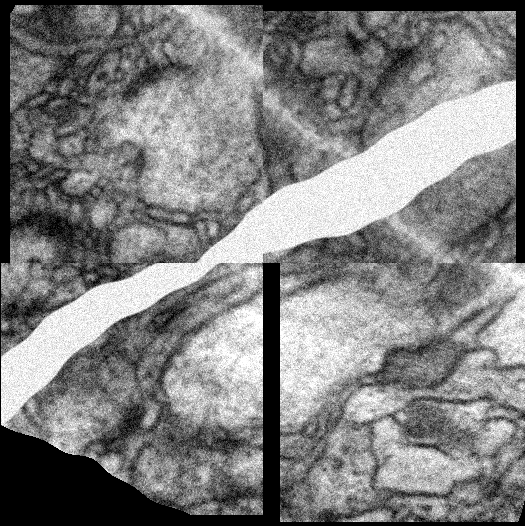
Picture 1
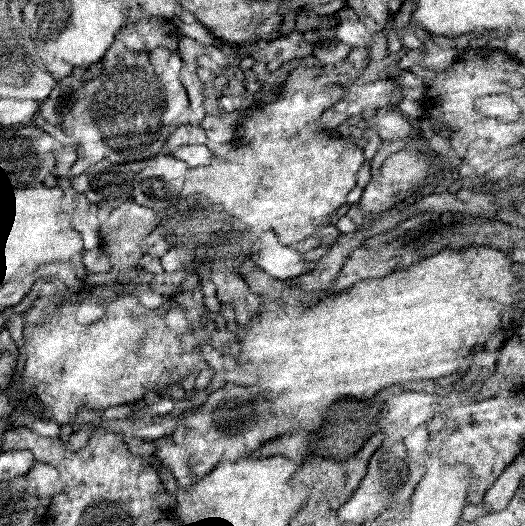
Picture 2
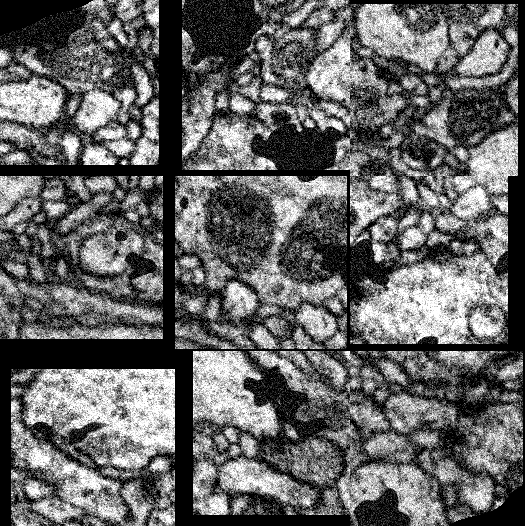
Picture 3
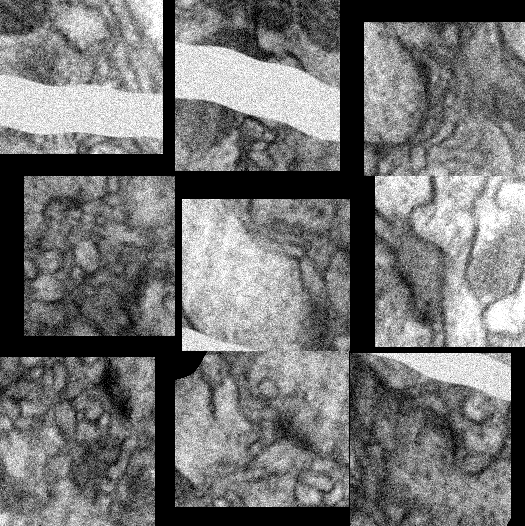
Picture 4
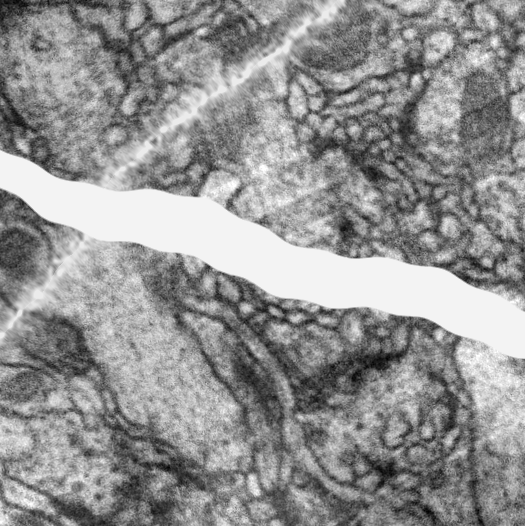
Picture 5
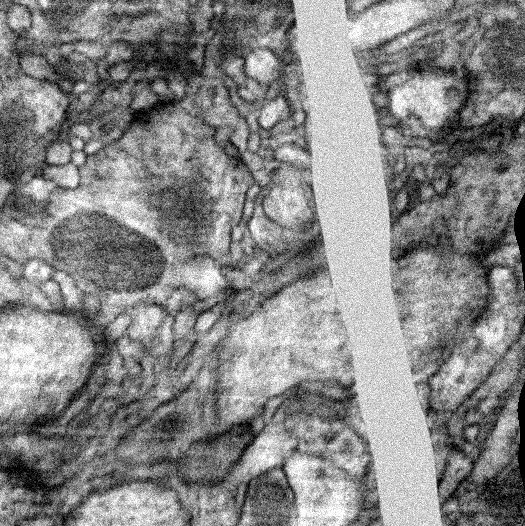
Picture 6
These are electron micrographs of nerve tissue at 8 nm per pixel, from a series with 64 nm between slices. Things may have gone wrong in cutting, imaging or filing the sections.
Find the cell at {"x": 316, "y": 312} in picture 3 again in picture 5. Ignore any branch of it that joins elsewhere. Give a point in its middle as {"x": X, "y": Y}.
{"x": 182, "y": 153}

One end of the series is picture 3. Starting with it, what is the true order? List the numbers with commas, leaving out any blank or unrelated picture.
3, 6, 4, 1, 2, 5

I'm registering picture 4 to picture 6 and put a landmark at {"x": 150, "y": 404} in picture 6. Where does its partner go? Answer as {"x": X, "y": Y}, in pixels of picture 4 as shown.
{"x": 493, "y": 126}

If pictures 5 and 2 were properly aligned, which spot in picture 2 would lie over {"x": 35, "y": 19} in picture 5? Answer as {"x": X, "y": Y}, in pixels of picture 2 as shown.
{"x": 34, "y": 364}

